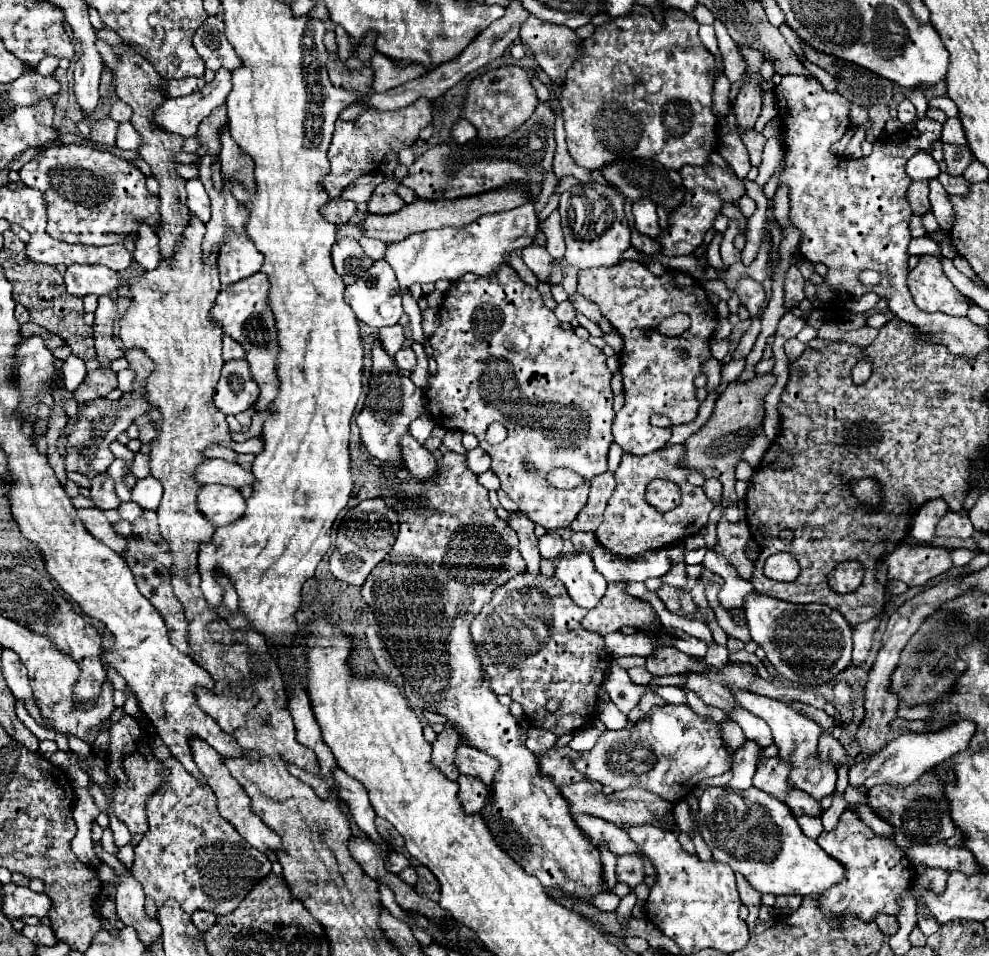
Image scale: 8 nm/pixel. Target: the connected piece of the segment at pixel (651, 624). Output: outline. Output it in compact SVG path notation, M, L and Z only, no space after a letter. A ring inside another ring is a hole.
M608 584L604 598L596 608L592 608L582 626L590 632L610 634L618 632L622 626L634 626L638 630L654 630L660 626L656 610L650 606L648 600L630 596L626 592L626 584Z

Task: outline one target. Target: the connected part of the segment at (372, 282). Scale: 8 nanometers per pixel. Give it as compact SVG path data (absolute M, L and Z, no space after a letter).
M378 260L372 264L372 268L368 268L366 276L358 278L354 284L346 286L346 302L352 306L356 318L364 324L368 324L370 328L378 330L382 326L392 326L400 320L400 316L404 314L402 310L402 298L398 292L398 282L394 276L394 270L384 262Z

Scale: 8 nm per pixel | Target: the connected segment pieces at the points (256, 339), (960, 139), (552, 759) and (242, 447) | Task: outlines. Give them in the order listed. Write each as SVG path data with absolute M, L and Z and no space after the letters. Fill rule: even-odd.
M258 272L238 284L232 284L224 288L212 310L210 310L210 322L220 326L222 332L230 338L234 338L246 352L246 362L250 364L252 380L258 384L260 394L254 404L256 412L266 410L272 400L280 392L280 380L276 374L276 360L278 360L278 330L274 326L274 314L268 304L268 292L270 292L270 276L264 272Z
M948 118L942 126L942 142L950 142L950 144L966 144L966 136L964 136L964 128L960 126L958 118Z
M554 746L542 758L538 756L542 774L548 774L558 786L570 786L584 778L584 774L574 768L574 760L578 758L580 754L568 746Z
M256 436L256 438L250 438L242 444L234 444L234 450L236 452L252 452L252 454L258 454L262 452L262 436Z

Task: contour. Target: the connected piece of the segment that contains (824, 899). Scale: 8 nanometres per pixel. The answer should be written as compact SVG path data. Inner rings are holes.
M844 810L838 820L838 826L832 832L822 832L816 840L818 846L846 866L846 880L838 882L830 892L818 896L818 902L824 904L822 910L830 922L834 922L844 912L852 912L862 920L874 920L878 914L898 914L896 900L900 892L908 886L908 880L916 876L914 866L908 866L906 854L890 840L876 836L852 810Z

